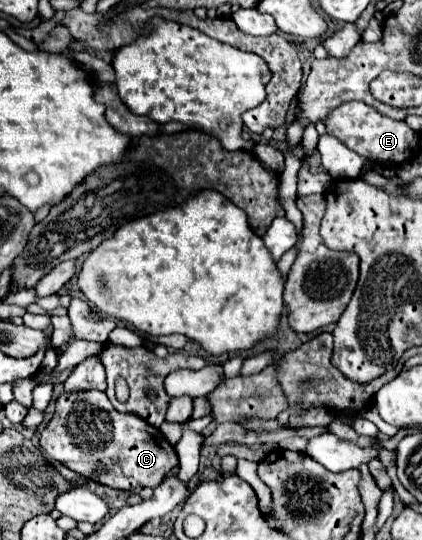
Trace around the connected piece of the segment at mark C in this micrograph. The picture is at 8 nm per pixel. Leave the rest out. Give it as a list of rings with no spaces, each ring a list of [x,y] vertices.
[[[101,391],[63,393],[55,403],[57,409],[51,423],[41,433],[41,447],[65,467],[107,487],[123,491],[141,487],[155,489],[179,463],[173,445],[159,429],[149,427],[143,419],[115,409],[105,411],[105,403],[109,403],[109,399]]]

